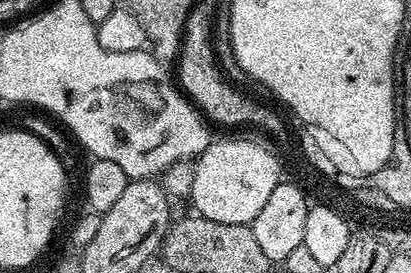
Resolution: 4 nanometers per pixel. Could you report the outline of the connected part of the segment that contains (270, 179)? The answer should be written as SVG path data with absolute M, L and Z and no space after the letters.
M215 139L197 157L195 164L198 165L190 184L193 211L213 222L253 224L272 190L276 190L283 179L281 162L264 145L250 140Z

